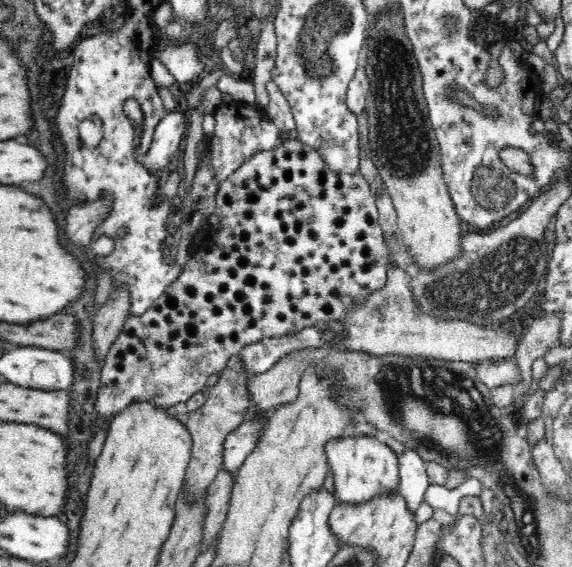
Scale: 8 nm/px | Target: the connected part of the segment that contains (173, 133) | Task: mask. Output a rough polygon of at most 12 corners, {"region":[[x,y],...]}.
{"region":[[180,107],[157,123],[141,163],[161,174],[183,137],[187,112]]}

